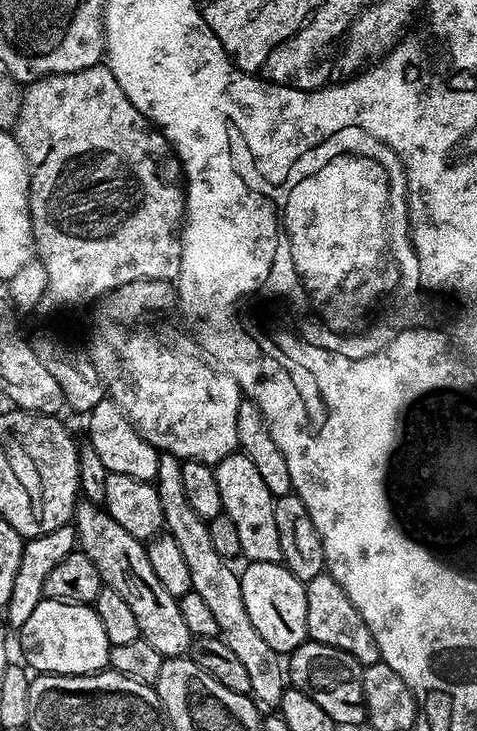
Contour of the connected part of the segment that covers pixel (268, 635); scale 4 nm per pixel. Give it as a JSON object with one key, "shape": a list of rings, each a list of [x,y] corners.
{"shape":[[[248,562],[239,573],[242,586],[242,602],[246,602],[246,614],[254,622],[254,630],[262,634],[262,639],[275,652],[290,654],[299,644],[308,639],[306,630],[306,590],[305,581],[294,578],[283,563]]]}

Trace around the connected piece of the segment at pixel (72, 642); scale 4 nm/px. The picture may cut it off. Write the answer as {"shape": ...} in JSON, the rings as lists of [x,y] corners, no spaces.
{"shape":[[[42,599],[38,602],[38,606],[34,606],[30,618],[26,618],[26,622],[18,629],[18,636],[20,636],[20,648],[24,651],[23,663],[33,673],[54,676],[88,676],[91,672],[102,672],[108,668],[110,645],[106,638],[106,630],[102,630],[102,622],[98,622],[95,607]]]}

